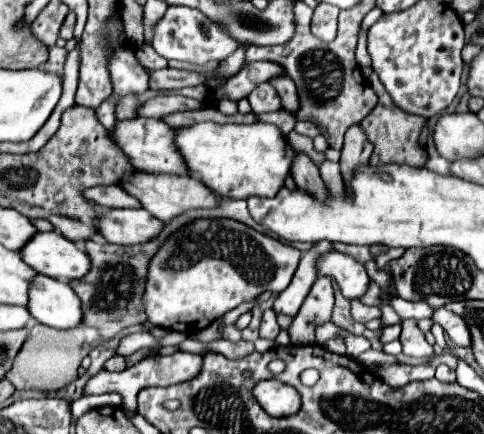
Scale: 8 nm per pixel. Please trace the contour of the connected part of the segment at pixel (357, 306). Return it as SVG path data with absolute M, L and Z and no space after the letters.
M355 300L355 302L351 302L351 316L353 316L355 322L365 324L365 322L369 322L373 318L379 318L381 310L375 308L375 306L365 306L365 304L361 304L361 302Z

